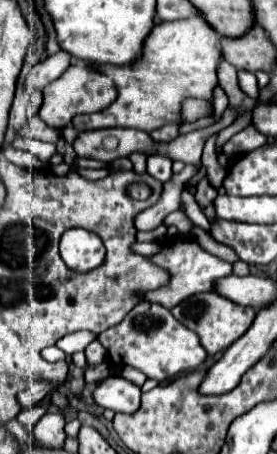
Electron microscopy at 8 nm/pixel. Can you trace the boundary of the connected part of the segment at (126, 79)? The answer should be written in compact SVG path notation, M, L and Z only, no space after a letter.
M203 17L155 25L151 37L147 37L143 45L143 61L139 61L139 65L123 69L97 65L97 69L111 77L119 97L103 113L75 117L73 127L77 131L131 127L151 133L167 123L181 123L181 105L189 97L203 99L213 105L213 91L219 87L217 69L223 59L219 43L219 33L215 33L215 29L203 21Z

